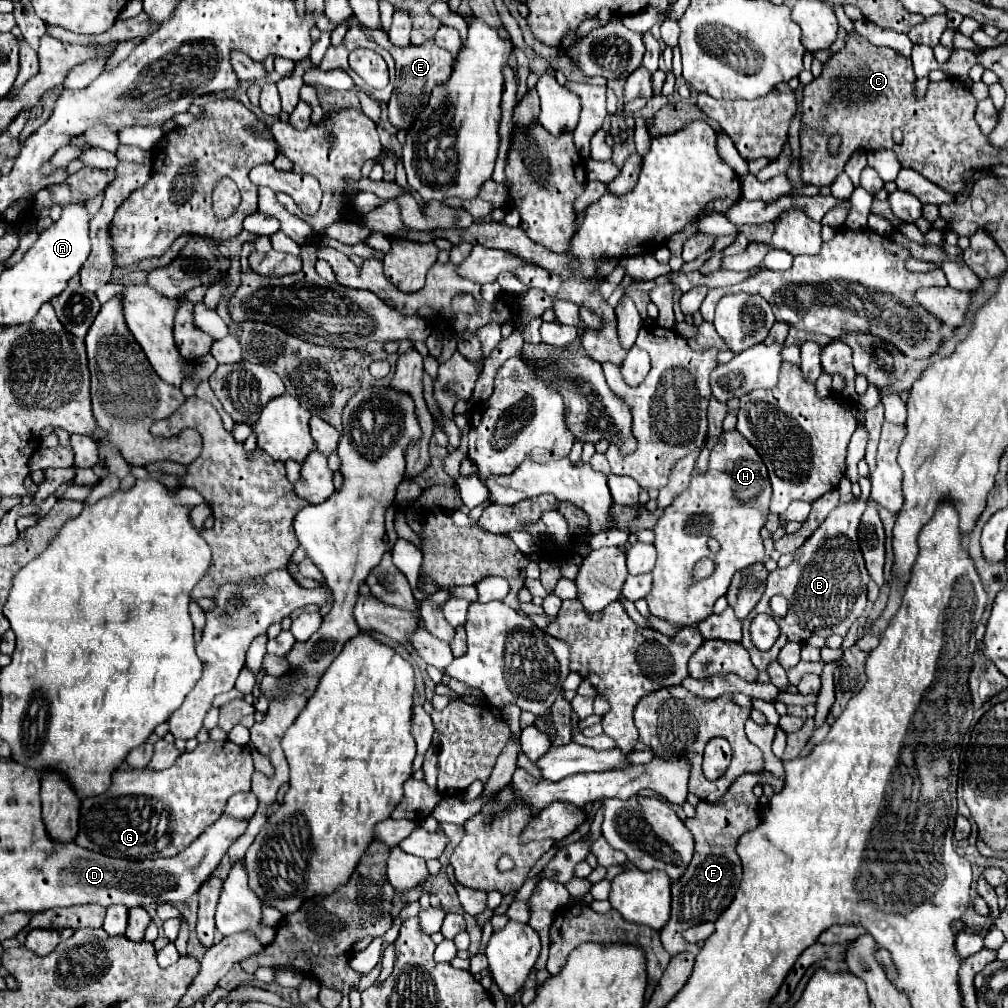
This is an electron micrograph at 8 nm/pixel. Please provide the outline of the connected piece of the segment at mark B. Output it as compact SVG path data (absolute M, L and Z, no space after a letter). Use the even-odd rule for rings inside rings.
M854 499L850 503L838 505L830 511L826 521L812 533L812 537L794 553L794 561L784 567L776 569L768 575L766 593L756 609L742 621L742 641L740 645L748 649L752 663L758 671L768 671L768 665L778 657L778 651L790 643L804 643L810 635L830 637L840 635L846 637L850 625L864 613L866 607L866 585L870 575L864 565L864 557L858 545L858 523L866 509L866 501ZM784 595L788 599L788 613L786 617L776 619L780 625L780 639L774 643L770 651L758 651L750 641L750 623L758 613L770 613L768 597Z

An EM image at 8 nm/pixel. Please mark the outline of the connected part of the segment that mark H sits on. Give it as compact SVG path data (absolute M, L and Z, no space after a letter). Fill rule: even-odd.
M736 429L724 431L718 437L718 443L710 453L708 471L704 475L692 475L690 487L678 499L674 499L674 503L670 507L664 509L664 515L660 517L658 525L654 527L654 533L658 539L658 563L652 571L654 587L652 587L650 595L646 597L650 613L654 617L670 621L672 625L696 625L702 619L706 619L708 615L712 615L712 607L714 607L716 599L726 593L732 575L752 563L764 561L764 545L762 545L760 529L766 523L770 497L772 497L772 487L770 487L768 473L766 473L766 465L760 459L760 455L756 453L756 449ZM710 537L714 537L722 545L722 549L718 553L712 553L708 549L706 541ZM702 557L710 557L716 563L716 571L712 573L712 577L708 577L704 581L692 581L694 563Z

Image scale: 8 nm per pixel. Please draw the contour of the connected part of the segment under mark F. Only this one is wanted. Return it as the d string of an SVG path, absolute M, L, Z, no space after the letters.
M742 775L738 777L726 795L722 795L716 803L700 801L696 805L696 815L692 819L686 819L684 825L692 831L696 849L694 859L680 881L672 883L672 911L668 923L660 931L660 939L664 949L670 955L690 952L695 956L700 948L695 944L689 944L682 933L698 923L704 921L716 921L720 913L726 911L726 907L732 903L736 889L742 879L742 863L736 855L736 843L738 839L760 825L760 803L752 793L752 787L760 783L762 777L758 775Z

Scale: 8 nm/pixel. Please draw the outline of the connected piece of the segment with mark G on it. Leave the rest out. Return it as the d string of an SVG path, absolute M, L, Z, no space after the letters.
M208 739L206 743L198 743L194 751L182 753L180 759L164 771L154 771L154 769L120 771L118 769L112 775L114 781L106 795L90 797L82 801L80 831L76 837L76 845L116 859L144 861L144 859L158 859L158 857L174 857L174 853L186 849L186 845L190 845L194 837L204 833L224 813L230 795L250 789L252 773L254 773L254 765L252 765L250 747L248 745L240 747L228 739L226 741Z

